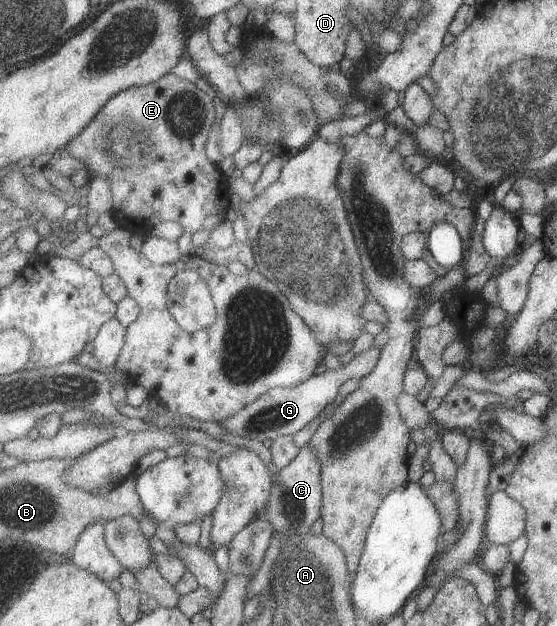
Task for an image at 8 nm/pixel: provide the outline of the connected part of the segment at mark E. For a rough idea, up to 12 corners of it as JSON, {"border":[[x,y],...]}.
{"border":[[173,73],[66,145],[117,226],[221,225],[212,96]]}

